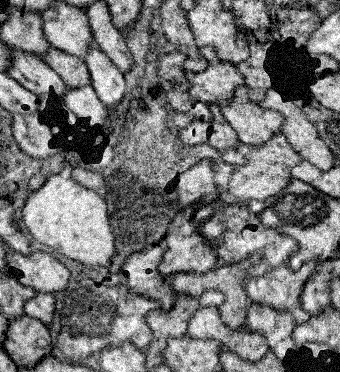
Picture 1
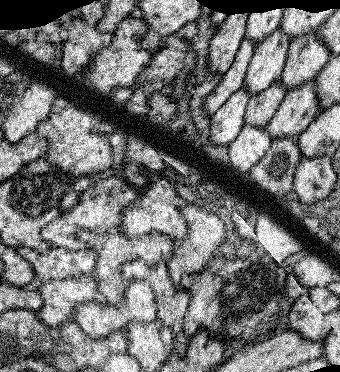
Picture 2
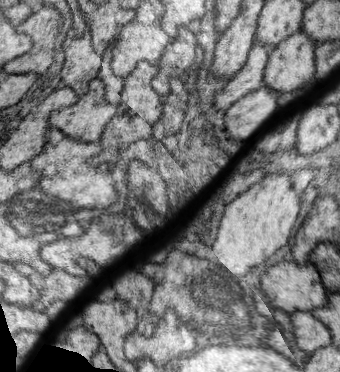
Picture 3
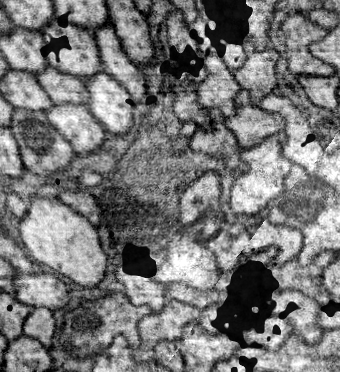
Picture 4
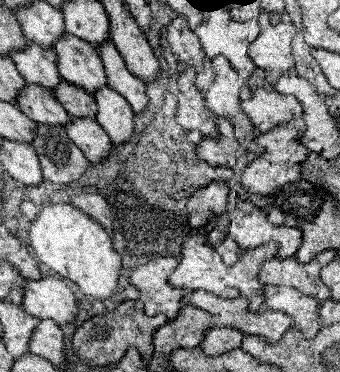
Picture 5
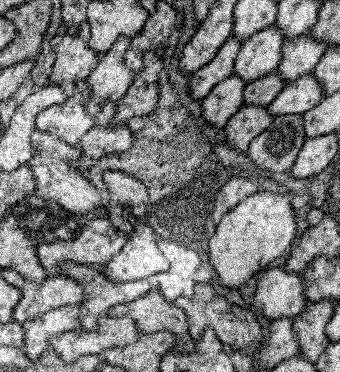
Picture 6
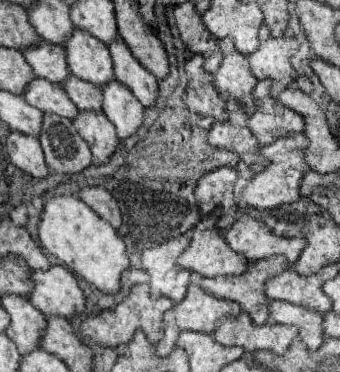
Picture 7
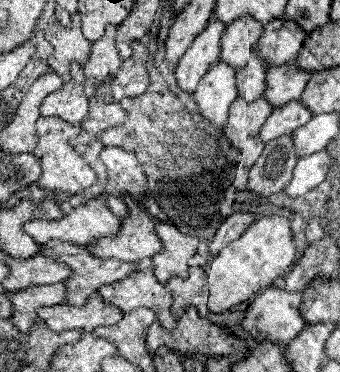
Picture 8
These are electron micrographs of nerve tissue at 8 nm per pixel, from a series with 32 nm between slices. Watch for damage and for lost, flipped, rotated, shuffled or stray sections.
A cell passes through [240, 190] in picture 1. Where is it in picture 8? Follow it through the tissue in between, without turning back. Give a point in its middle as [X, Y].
[62, 169]

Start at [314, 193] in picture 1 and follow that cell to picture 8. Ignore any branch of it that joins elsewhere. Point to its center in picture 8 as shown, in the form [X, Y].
[4, 230]

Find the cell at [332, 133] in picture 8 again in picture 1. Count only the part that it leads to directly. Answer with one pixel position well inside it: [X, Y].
[12, 96]

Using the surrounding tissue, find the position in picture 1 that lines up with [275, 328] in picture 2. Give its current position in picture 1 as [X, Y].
[63, 353]

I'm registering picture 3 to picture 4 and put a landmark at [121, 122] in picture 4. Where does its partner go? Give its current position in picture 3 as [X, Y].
[232, 133]

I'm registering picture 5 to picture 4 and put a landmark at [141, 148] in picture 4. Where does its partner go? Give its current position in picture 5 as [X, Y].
[141, 150]

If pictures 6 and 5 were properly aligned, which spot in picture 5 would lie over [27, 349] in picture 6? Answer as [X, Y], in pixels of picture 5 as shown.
[319, 326]

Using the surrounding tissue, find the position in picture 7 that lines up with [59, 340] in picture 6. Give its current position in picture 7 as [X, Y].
[285, 333]

